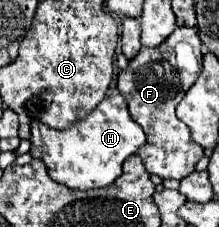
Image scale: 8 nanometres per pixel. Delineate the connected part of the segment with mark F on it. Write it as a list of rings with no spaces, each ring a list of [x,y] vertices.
[[[177,27],[159,47],[143,47],[139,51],[139,57],[129,61],[127,69],[119,73],[119,91],[129,103],[129,113],[131,117],[143,127],[147,141],[145,145],[137,151],[139,157],[143,159],[143,165],[149,173],[155,173],[163,179],[183,179],[189,173],[195,171],[195,163],[203,157],[203,149],[191,139],[189,129],[177,119],[175,107],[179,101],[185,97],[187,89],[197,81],[199,73],[203,69],[203,55],[201,55],[201,39],[195,27]]]

